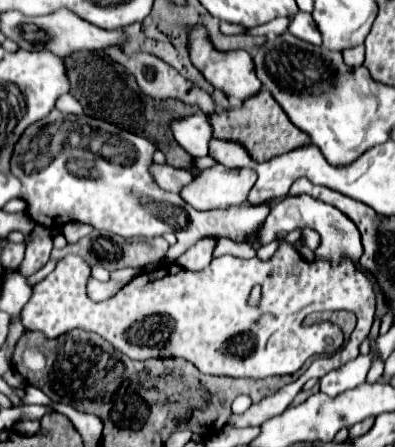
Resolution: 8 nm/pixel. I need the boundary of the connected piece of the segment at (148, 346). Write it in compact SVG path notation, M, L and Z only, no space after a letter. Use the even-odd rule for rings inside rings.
M284 244L268 262L258 258L242 260L234 256L220 256L214 258L202 272L190 272L178 264L162 266L166 268L138 274L112 298L94 302L86 294L86 286L92 276L90 266L80 256L66 256L58 262L52 274L34 286L34 296L26 308L22 308L18 320L24 328L38 330L48 340L54 340L74 328L82 328L102 336L118 352L132 360L184 358L202 374L232 378L262 380L268 376L294 374L302 368L308 356L334 352L332 358L318 358L310 364L310 368L296 382L280 388L272 396L266 396L258 404L252 404L252 408L244 414L234 414L230 418L230 426L238 428L260 426L282 414L302 390L306 380L322 378L330 370L356 358L358 346L372 328L376 304L372 282L360 266L350 264L350 260L344 260L338 268L328 262L306 262L292 246ZM254 284L262 286L262 298L256 306L250 306L248 296ZM328 310L351 311L358 318L348 346L340 350L338 328L334 324L322 322L310 328L300 324L308 314ZM146 316L150 316L150 324L146 324Z

